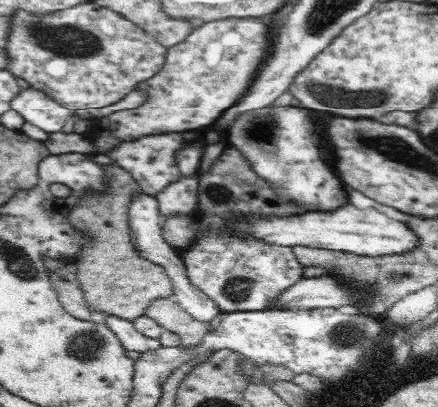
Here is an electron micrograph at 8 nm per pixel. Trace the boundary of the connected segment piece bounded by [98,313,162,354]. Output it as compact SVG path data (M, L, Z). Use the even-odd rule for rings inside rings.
M105 313L98 315L98 318L107 324L107 327L114 332L114 335L120 340L122 346L128 351L134 350L134 352L146 354L146 352L154 352L154 350L162 347L158 339L148 338L139 334L129 320L116 316L107 316Z

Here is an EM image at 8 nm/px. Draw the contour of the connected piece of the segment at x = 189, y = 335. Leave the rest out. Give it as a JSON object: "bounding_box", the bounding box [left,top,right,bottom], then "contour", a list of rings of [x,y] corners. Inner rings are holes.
{"bounding_box":[144,298,210,348],"contour":[[[173,298],[153,300],[144,315],[154,319],[165,330],[176,332],[181,338],[181,348],[196,348],[203,344],[210,324],[194,320]]]}

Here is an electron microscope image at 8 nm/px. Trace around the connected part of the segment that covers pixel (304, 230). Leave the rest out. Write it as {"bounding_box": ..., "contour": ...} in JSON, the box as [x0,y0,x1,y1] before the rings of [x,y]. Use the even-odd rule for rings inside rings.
{"bounding_box":[234,204,419,257],"contour":[[[348,204],[332,214],[304,213],[298,214],[298,218],[270,218],[270,220],[258,220],[258,222],[246,222],[234,226],[240,226],[240,230],[254,232],[252,239],[263,240],[263,243],[276,243],[282,247],[294,247],[298,245],[323,248],[328,250],[348,252],[355,256],[382,257],[389,255],[407,254],[410,250],[418,248],[419,237],[414,236],[414,230],[402,220],[390,218],[388,214],[380,212],[378,208],[366,208],[360,210],[354,204]]]}

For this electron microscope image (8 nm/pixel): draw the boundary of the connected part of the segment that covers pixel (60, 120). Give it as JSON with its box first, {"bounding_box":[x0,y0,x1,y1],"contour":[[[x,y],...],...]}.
{"bounding_box":[11,89,71,133],"contour":[[[38,89],[22,90],[12,98],[11,108],[18,111],[26,122],[48,133],[58,133],[68,122],[71,110],[60,106],[53,98]]]}

